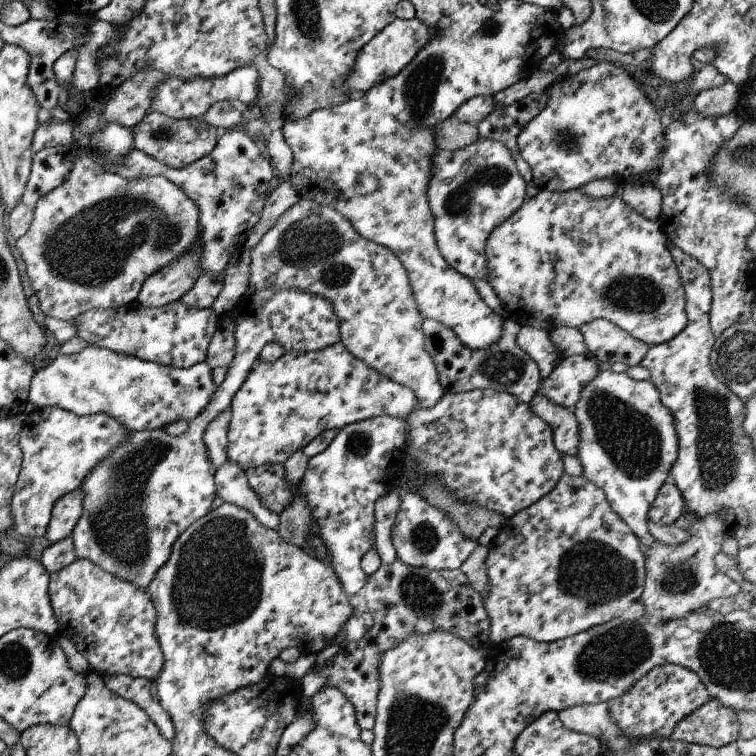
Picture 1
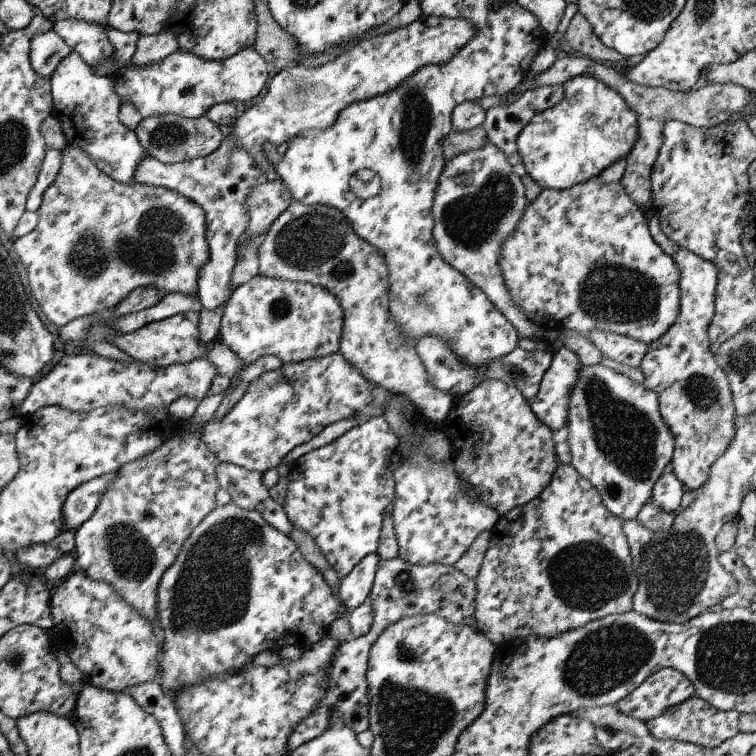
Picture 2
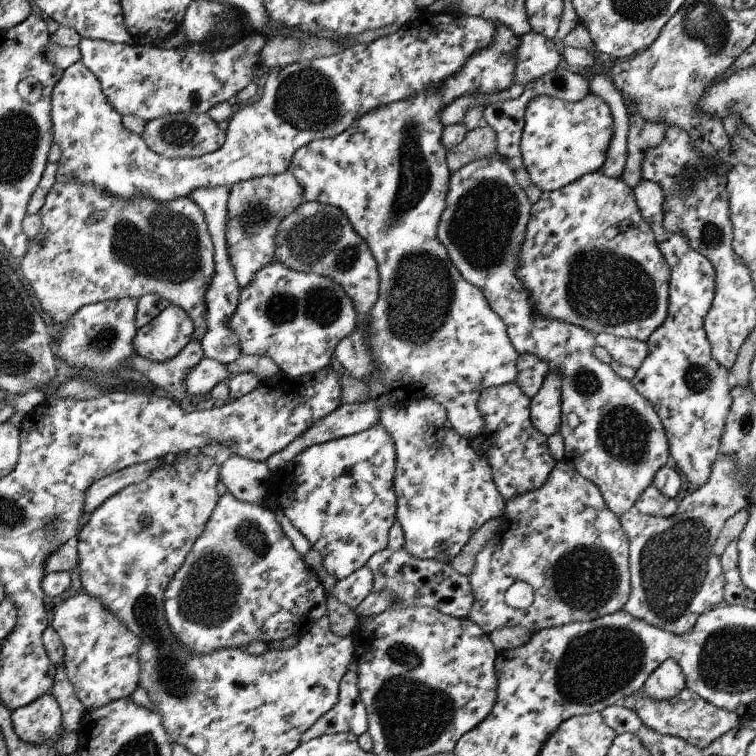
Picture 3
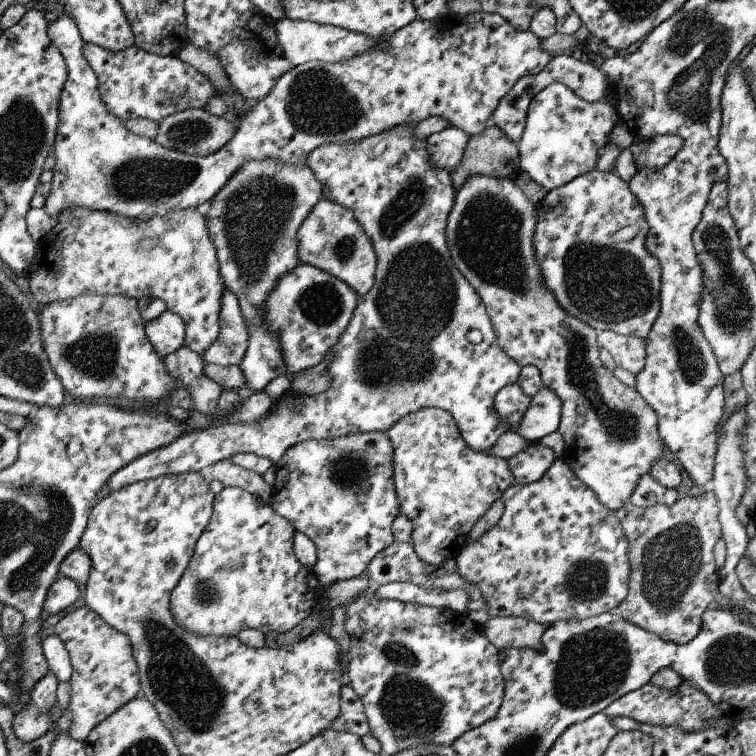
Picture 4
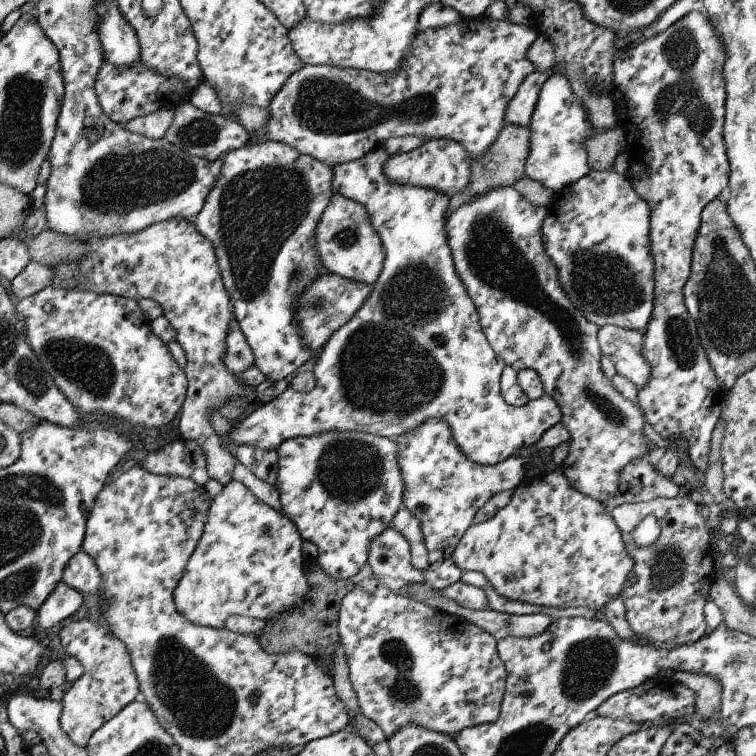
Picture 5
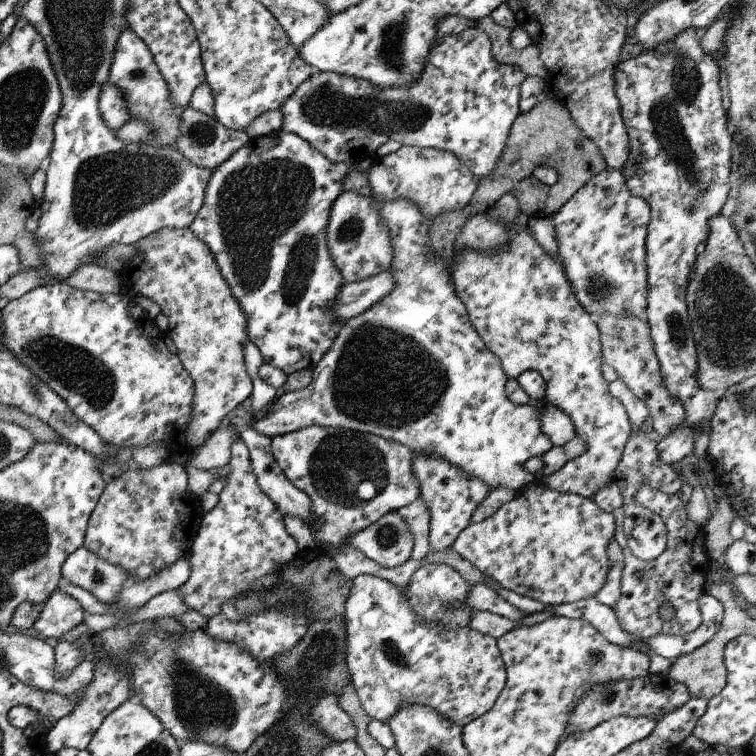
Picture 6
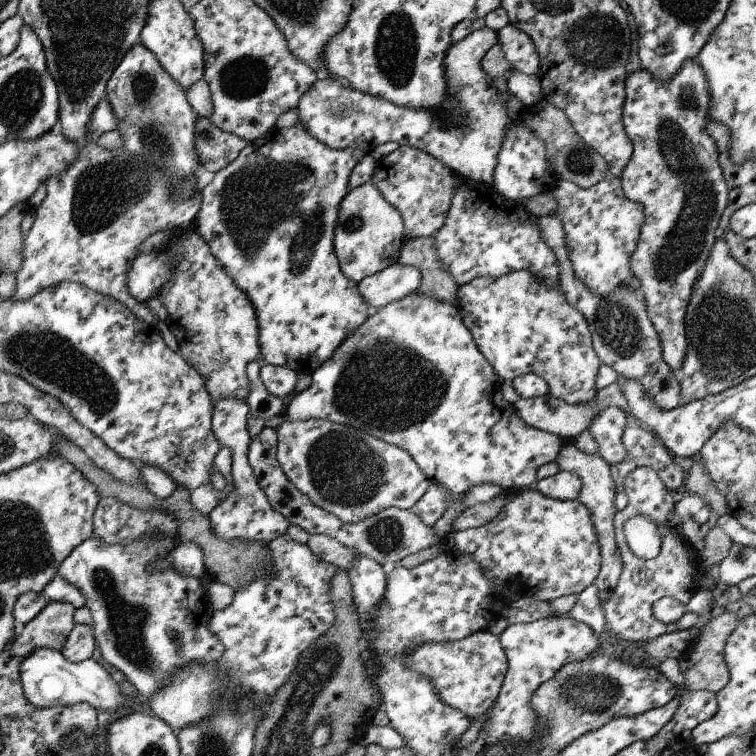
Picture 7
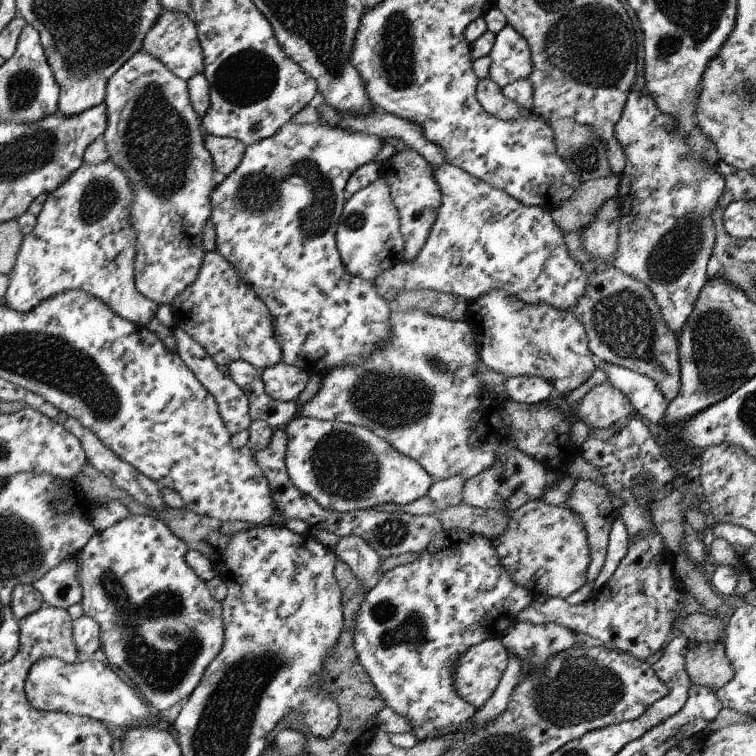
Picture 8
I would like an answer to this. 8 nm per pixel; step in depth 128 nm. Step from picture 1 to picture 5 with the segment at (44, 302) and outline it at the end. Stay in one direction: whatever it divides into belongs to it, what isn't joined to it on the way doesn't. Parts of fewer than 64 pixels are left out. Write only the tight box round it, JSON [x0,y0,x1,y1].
[49,217,244,485]

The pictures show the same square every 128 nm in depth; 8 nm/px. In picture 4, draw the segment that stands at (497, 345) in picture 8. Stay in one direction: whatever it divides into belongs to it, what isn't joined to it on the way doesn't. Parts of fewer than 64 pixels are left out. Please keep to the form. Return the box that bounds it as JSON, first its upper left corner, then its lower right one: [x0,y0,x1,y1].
[445,175,663,512]

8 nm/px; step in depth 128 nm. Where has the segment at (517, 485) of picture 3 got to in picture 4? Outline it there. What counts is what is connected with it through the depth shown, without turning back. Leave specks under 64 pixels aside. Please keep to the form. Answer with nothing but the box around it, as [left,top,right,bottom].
[493,383,556,485]

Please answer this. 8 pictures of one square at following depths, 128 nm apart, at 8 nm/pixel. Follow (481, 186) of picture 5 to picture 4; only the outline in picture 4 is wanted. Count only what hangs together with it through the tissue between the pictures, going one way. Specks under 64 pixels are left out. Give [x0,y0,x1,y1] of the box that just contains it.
[450,124,519,192]

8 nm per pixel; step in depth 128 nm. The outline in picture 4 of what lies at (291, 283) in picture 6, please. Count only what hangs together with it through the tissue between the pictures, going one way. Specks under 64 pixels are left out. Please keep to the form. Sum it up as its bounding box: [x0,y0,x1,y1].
[203,159,323,392]

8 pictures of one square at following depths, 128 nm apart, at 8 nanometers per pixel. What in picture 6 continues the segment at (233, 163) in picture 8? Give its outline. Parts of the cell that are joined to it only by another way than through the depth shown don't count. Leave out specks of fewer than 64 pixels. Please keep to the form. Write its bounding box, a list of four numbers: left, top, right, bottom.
[174,104,249,172]

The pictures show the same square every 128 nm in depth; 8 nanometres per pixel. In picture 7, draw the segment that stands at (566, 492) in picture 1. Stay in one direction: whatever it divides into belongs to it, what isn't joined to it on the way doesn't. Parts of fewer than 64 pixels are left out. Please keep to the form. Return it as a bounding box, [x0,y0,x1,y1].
[444,487,600,602]

